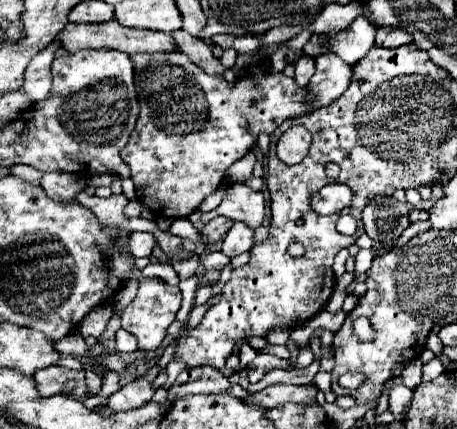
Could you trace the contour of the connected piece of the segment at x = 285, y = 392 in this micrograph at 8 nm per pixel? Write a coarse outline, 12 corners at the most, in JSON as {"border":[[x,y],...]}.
{"border":[[274,384],[242,402],[274,408],[286,402],[312,402],[318,388]]}

